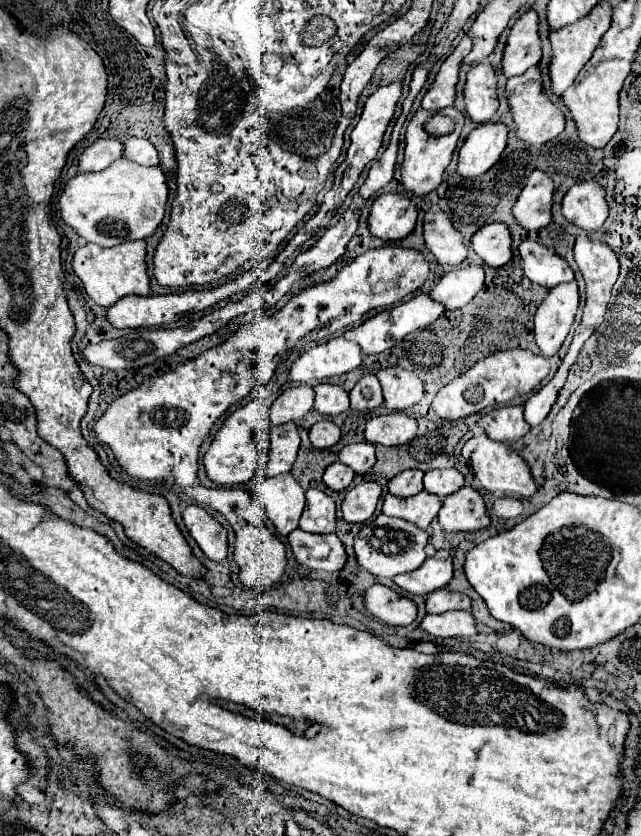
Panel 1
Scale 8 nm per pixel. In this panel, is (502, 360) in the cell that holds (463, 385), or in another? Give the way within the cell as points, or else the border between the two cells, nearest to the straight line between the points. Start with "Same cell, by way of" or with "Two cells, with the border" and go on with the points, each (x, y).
Same cell, by way of (481, 370)

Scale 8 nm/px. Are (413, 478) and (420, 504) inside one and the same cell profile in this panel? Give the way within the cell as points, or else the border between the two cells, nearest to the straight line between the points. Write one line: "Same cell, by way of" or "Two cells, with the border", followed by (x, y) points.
Two cells, with the border (389, 493), (400, 498), (407, 498), (414, 497), (424, 490)

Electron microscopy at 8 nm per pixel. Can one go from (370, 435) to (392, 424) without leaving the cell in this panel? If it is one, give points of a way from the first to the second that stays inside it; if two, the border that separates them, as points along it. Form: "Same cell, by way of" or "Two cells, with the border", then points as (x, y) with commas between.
Same cell, by way of (386, 419)

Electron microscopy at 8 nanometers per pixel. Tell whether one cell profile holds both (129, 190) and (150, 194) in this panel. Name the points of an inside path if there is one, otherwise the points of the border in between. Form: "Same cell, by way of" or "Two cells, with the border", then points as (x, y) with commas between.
Same cell, by way of (148, 192)

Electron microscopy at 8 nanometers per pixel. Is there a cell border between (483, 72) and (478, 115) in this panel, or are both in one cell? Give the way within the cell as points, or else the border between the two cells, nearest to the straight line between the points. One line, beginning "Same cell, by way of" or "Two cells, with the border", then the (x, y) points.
Same cell, by way of (473, 88)

